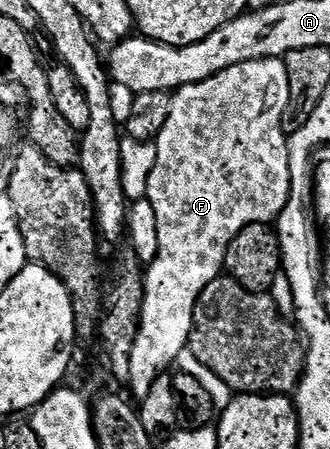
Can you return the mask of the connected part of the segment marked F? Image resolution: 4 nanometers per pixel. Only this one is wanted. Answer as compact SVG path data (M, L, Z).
M271 57L264 60L250 60L240 63L237 67L227 68L218 75L202 83L184 85L174 95L175 99L170 103L170 115L161 133L154 140L156 147L156 162L154 171L150 171L150 183L148 184L147 200L154 203L154 211L158 214L158 255L151 265L147 266L144 273L144 302L140 312L140 327L136 332L134 347L130 359L130 371L127 384L132 385L131 396L143 399L150 395L150 389L159 377L169 372L168 368L180 357L180 352L188 349L188 340L192 334L194 323L194 307L202 295L202 291L215 277L221 276L225 268L224 260L230 243L243 229L251 225L266 225L275 222L280 212L286 207L290 199L290 151L288 150L289 134L284 132L284 116L286 107L290 103L290 81L288 64L283 58Z

